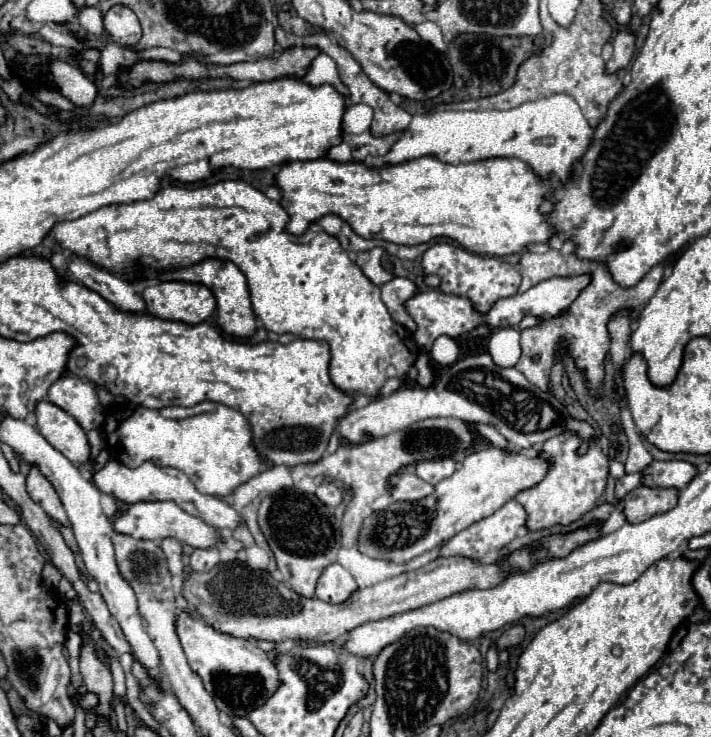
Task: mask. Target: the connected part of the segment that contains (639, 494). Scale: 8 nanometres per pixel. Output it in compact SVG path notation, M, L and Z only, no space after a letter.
M638 486L624 498L624 514L628 522L642 522L656 514L668 512L678 504L676 488L650 488Z

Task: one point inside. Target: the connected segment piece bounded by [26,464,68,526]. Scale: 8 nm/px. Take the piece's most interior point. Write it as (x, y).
(41, 491)

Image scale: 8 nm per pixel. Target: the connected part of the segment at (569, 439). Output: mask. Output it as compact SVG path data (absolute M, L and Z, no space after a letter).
M562 432L542 446L542 454L550 460L550 470L544 476L544 480L530 488L522 490L516 500L526 508L528 512L528 528L530 530L542 530L550 528L554 524L570 524L578 520L584 512L592 510L602 496L606 488L606 478L608 478L608 456L596 448L596 442L588 442L586 454L578 454L578 448L582 446L582 438L576 432Z

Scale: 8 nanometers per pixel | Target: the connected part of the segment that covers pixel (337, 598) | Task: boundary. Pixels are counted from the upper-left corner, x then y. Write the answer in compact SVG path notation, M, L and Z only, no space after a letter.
M334 562L322 572L322 576L318 580L318 586L316 586L316 598L324 600L324 602L330 602L330 604L340 604L356 588L358 586L356 586L356 580L352 578L352 574L344 566Z

